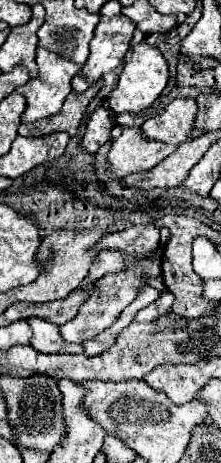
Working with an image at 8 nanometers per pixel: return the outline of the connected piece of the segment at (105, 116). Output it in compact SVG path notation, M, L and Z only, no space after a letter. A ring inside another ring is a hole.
M97 108L87 124L85 124L85 134L81 138L81 146L85 152L89 154L95 154L105 142L111 140L111 128L113 128L113 122L111 122L111 112L107 108Z

